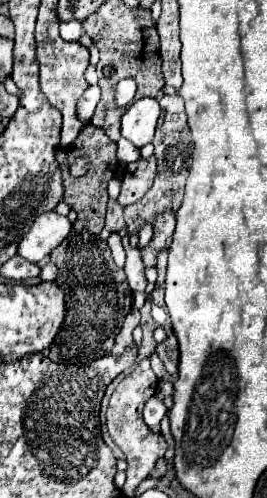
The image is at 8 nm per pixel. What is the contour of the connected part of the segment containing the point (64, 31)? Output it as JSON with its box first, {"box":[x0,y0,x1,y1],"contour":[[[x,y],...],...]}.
{"box":[59,21,83,41],"contour":[[[61,21],[59,33],[65,41],[77,41],[83,35],[83,27],[79,21]]]}

